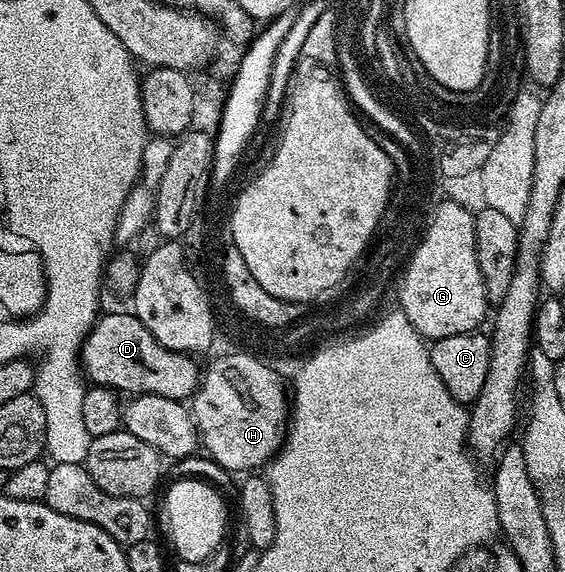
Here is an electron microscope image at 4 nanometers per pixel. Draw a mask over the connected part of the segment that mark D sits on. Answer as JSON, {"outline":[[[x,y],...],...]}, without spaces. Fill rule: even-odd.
{"outline":[[[131,312],[125,314],[101,313],[86,336],[80,350],[80,365],[87,381],[94,386],[107,386],[125,395],[157,394],[167,398],[191,399],[200,385],[201,367],[196,367],[197,359],[190,354],[179,354],[167,350]]]}

